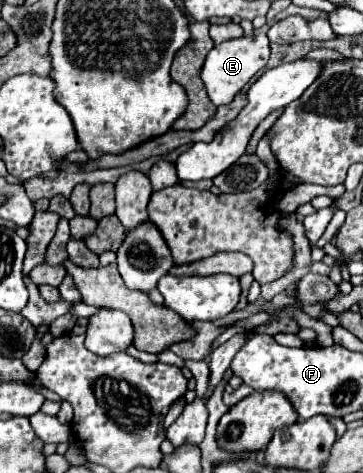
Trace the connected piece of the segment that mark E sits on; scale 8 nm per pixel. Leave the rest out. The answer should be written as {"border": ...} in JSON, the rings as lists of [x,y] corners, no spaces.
{"border":[[[253,32],[251,36],[241,36],[235,40],[227,40],[217,44],[205,60],[205,66],[201,70],[203,84],[207,88],[207,94],[215,106],[231,104],[235,94],[267,64],[269,60],[269,38],[265,32]]]}

